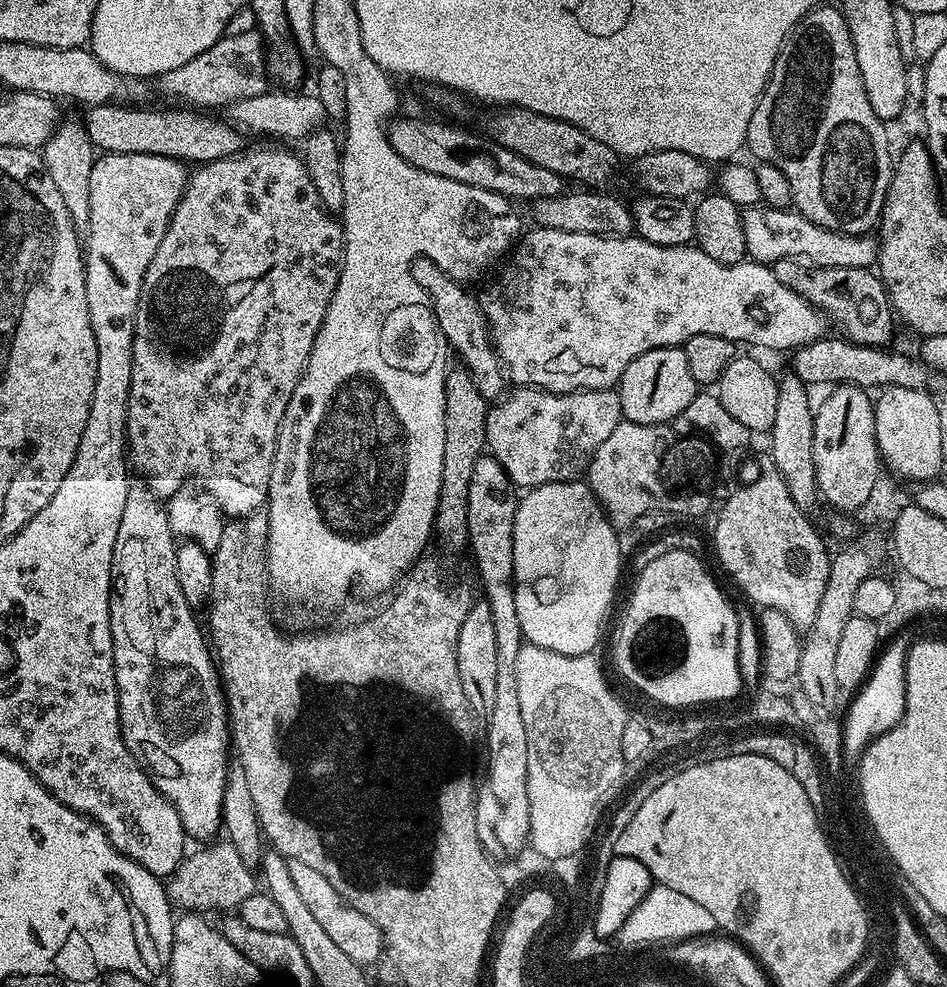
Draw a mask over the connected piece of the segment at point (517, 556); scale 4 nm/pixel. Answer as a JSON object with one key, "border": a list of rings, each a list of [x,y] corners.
{"border":[[[583,479],[543,484],[527,489],[519,497],[513,526],[514,603],[527,643],[567,656],[586,656],[593,651],[620,580],[620,540],[616,535],[608,513]]]}

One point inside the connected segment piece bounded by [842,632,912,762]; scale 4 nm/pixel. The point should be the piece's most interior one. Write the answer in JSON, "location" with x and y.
{"location":[878,705]}

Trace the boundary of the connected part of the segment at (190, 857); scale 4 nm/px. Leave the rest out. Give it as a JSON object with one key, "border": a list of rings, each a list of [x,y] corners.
{"border":[[[224,842],[224,844],[218,844],[214,848],[204,848],[208,846],[192,847],[189,847],[187,851],[185,851],[182,862],[166,880],[168,899],[172,901],[177,909],[184,908],[180,910],[188,914],[208,914],[211,908],[236,910],[239,909],[242,902],[246,902],[246,898],[250,898],[250,894],[254,894],[258,891],[257,873],[243,861],[233,843]]]}

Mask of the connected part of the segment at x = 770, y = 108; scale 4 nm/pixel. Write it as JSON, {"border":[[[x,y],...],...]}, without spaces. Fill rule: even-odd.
{"border":[[[823,6],[811,8],[788,31],[788,37],[782,42],[768,84],[765,86],[758,106],[750,118],[748,139],[746,141],[747,151],[752,151],[757,156],[755,159],[759,163],[776,166],[786,176],[786,182],[790,184],[790,194],[792,195],[795,211],[802,213],[806,218],[810,218],[810,222],[814,222],[826,230],[834,230],[847,236],[863,236],[871,233],[877,227],[884,211],[886,190],[890,186],[890,178],[894,167],[894,152],[888,149],[888,132],[884,128],[887,128],[885,121],[880,120],[878,114],[874,114],[874,110],[866,98],[866,90],[862,86],[862,74],[858,74],[858,58],[854,58],[854,42],[850,38],[850,30],[844,21],[843,12],[836,6],[832,6],[832,8],[823,8]]]}

